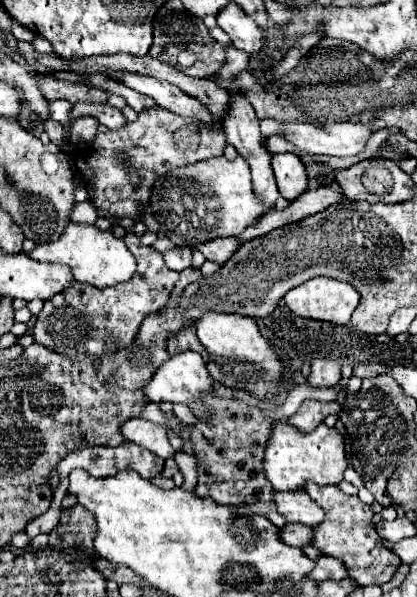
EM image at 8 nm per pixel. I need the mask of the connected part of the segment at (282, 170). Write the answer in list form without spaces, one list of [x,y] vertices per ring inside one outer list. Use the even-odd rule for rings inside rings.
[[[273,155],[273,171],[279,193],[287,201],[295,201],[307,189],[307,171],[297,155]]]

